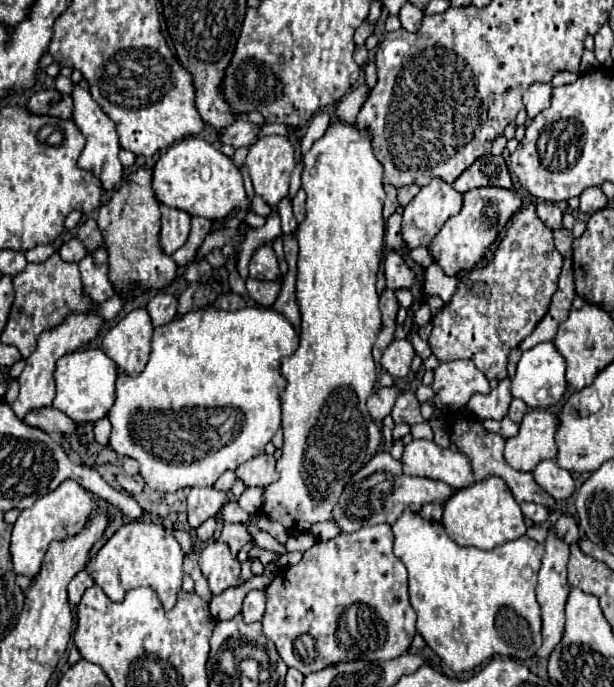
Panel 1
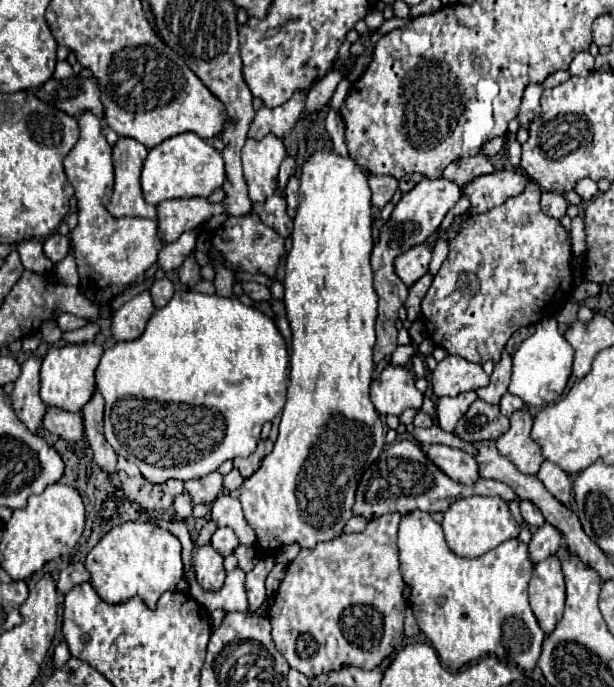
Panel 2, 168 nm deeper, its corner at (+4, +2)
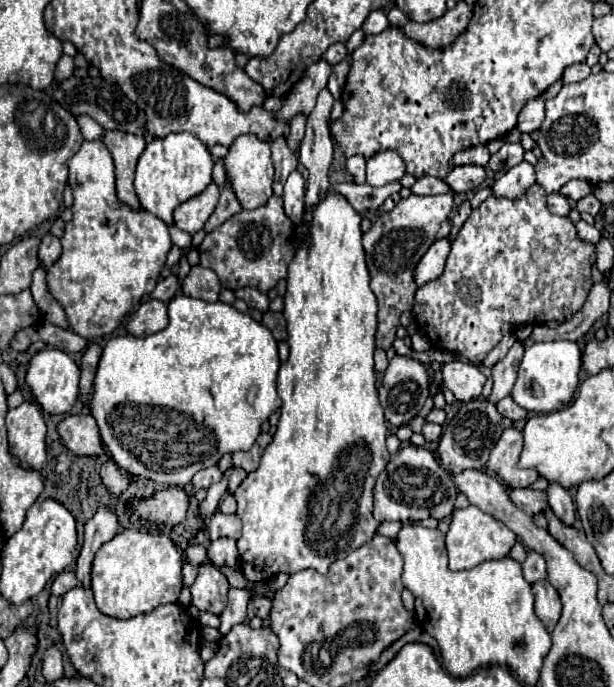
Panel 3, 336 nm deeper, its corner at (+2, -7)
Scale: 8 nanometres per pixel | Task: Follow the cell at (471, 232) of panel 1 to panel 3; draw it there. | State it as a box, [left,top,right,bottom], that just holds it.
[491,162,535,200]

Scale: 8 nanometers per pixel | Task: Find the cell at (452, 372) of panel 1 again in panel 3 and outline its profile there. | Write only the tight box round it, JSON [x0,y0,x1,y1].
[443,360,485,402]

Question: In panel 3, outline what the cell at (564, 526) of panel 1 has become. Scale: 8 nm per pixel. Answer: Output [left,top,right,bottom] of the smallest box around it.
[523,550,547,584]

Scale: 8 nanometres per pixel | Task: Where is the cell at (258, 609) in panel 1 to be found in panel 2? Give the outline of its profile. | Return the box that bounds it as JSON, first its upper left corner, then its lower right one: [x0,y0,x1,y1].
[245,557,275,611]

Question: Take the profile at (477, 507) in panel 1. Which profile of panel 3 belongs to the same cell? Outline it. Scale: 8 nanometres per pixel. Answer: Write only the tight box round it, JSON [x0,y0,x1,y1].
[447,506,517,570]

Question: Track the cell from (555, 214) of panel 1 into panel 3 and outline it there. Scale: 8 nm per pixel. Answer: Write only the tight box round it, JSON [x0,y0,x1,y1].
[547,194,571,216]

